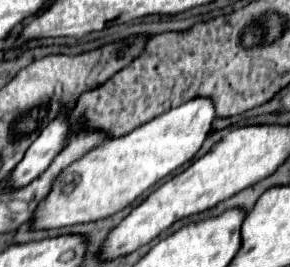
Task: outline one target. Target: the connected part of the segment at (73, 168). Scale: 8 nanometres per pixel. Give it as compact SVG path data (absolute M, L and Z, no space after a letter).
M193 98L149 120L123 138L111 138L95 146L57 176L51 194L43 200L43 204L39 204L33 216L35 228L59 228L93 222L121 212L161 178L189 162L211 132L215 118L217 112L211 98Z

